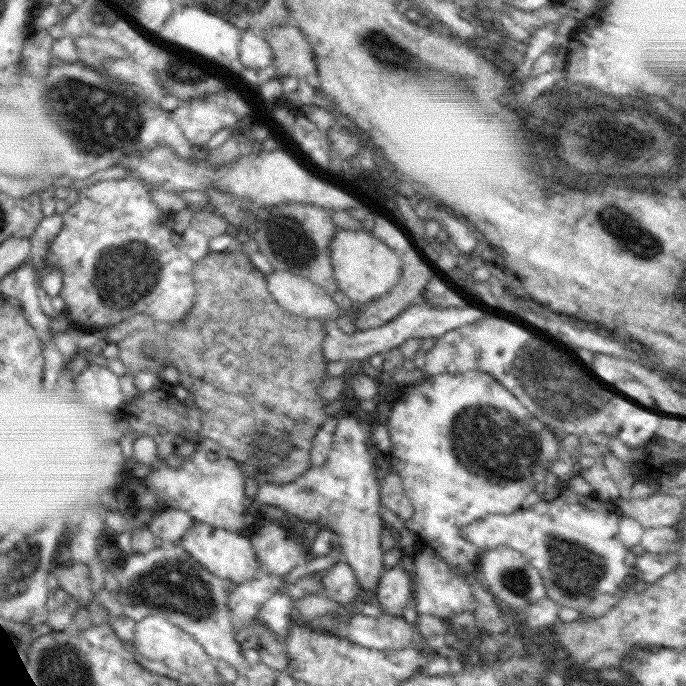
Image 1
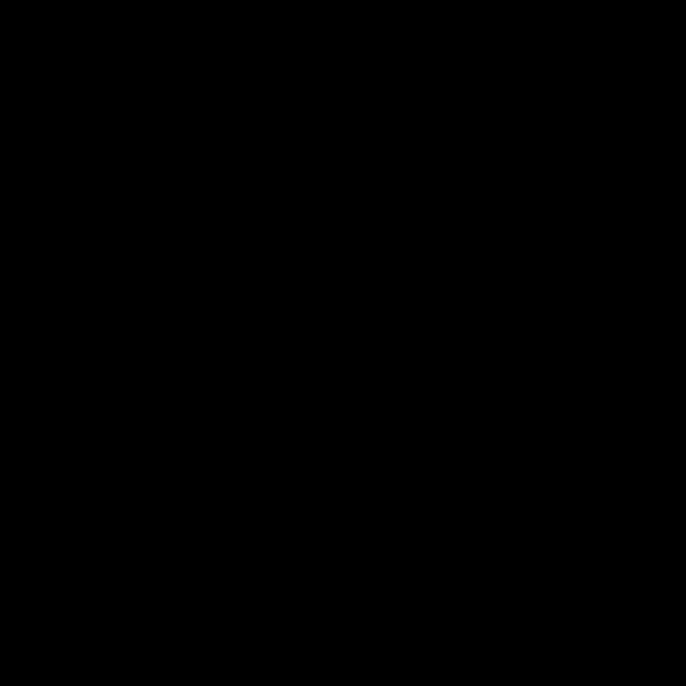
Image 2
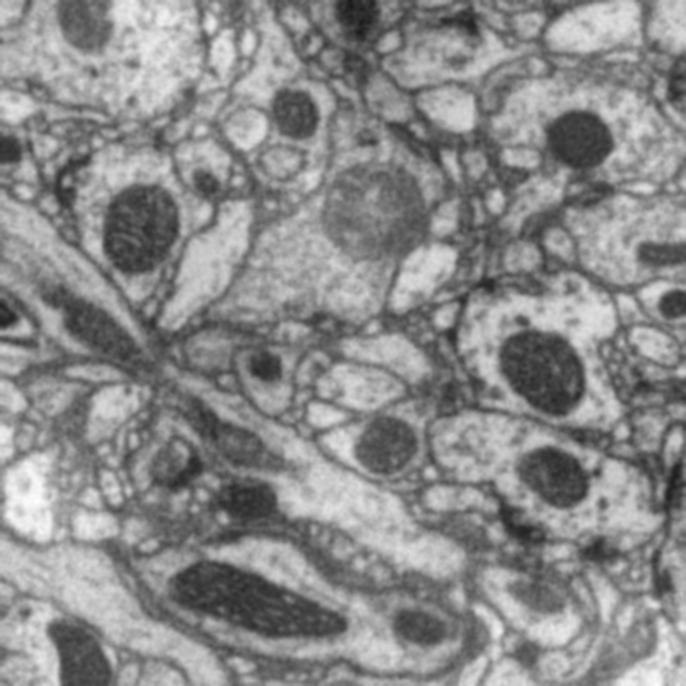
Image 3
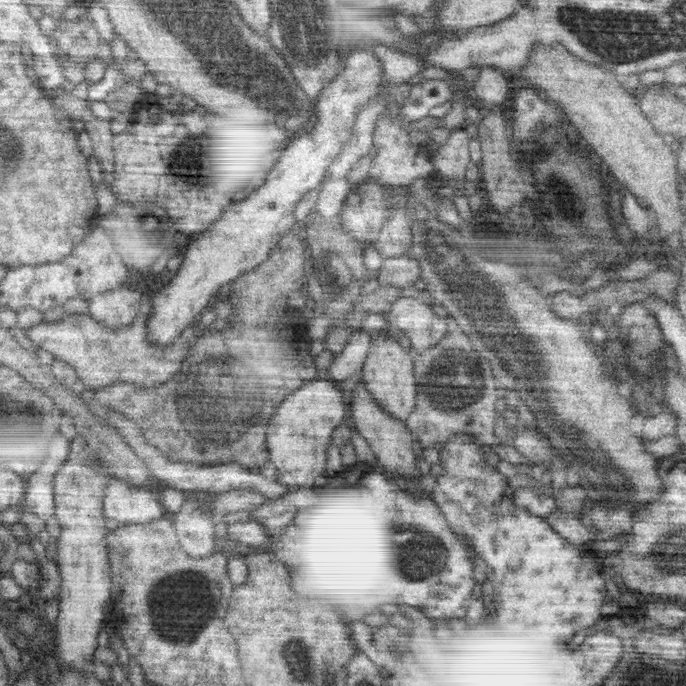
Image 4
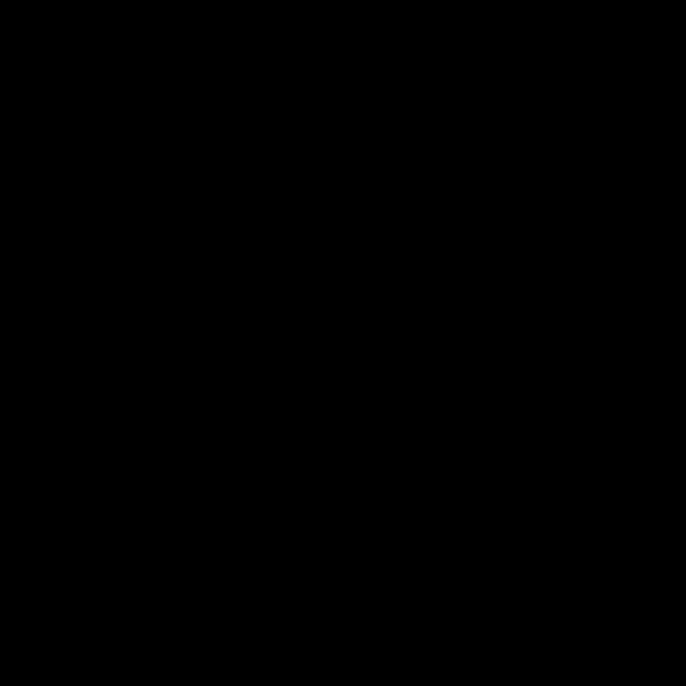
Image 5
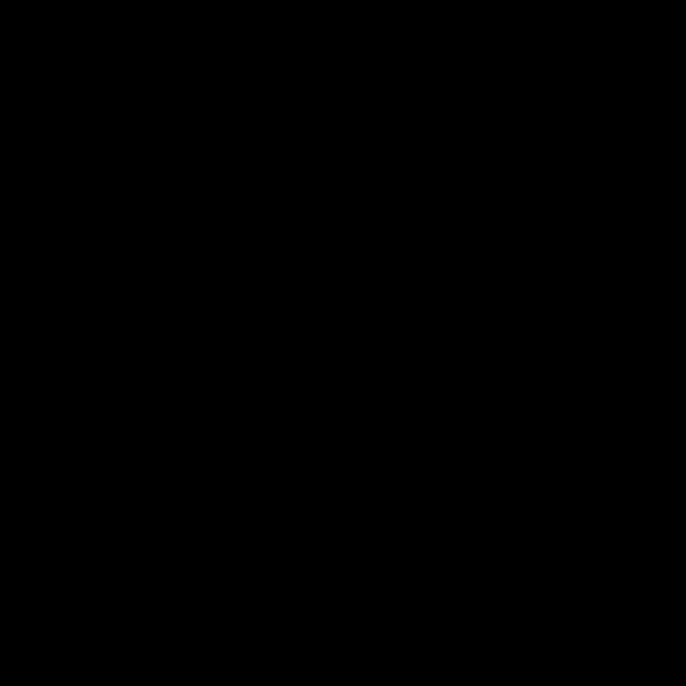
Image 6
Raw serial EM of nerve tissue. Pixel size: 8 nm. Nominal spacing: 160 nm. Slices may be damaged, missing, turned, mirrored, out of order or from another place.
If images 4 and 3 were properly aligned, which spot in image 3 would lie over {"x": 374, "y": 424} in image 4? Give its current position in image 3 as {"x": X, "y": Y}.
{"x": 427, "y": 360}

